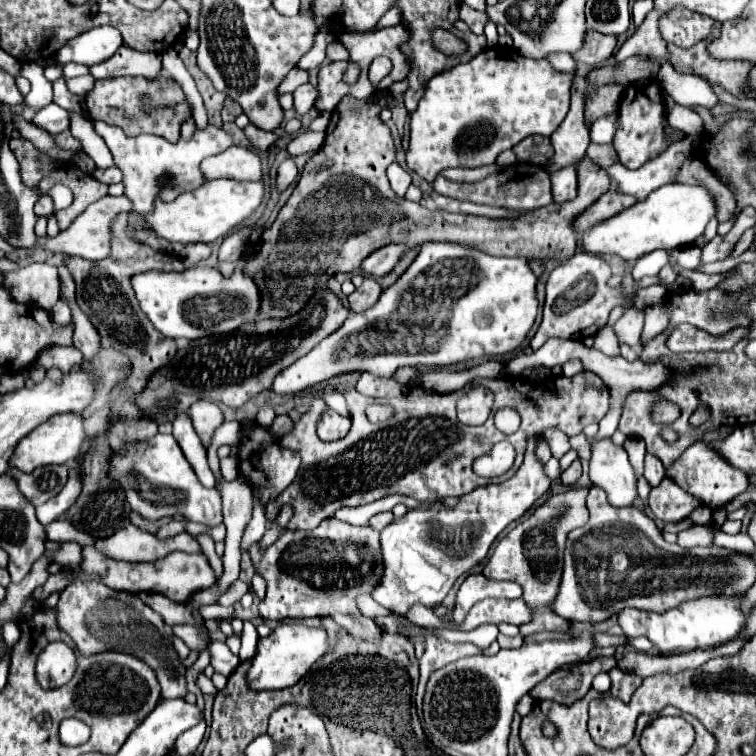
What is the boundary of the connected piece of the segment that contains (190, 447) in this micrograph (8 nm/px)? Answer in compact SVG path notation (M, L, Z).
M179 414L173 422L173 436L177 440L177 444L181 446L185 458L189 460L189 464L193 466L199 482L207 488L215 488L215 476L207 464L207 454L205 454L205 446L199 440L199 436L195 434L191 420L187 414Z

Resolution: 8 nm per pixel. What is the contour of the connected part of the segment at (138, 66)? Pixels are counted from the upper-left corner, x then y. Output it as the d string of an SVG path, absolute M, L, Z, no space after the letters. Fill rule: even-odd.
M121 46L109 60L89 66L91 76L99 78L117 78L117 76L143 76L153 80L161 72L161 54L157 52L137 52L127 46Z

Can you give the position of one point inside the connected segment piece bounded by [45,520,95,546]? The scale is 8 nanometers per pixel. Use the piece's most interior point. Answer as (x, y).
(59, 530)

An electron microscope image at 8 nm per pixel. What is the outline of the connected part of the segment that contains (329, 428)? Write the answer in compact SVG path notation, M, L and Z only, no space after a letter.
M325 410L321 414L321 418L317 420L317 436L323 442L345 438L349 428L351 428L351 420L341 416L341 414L335 414L333 410Z

